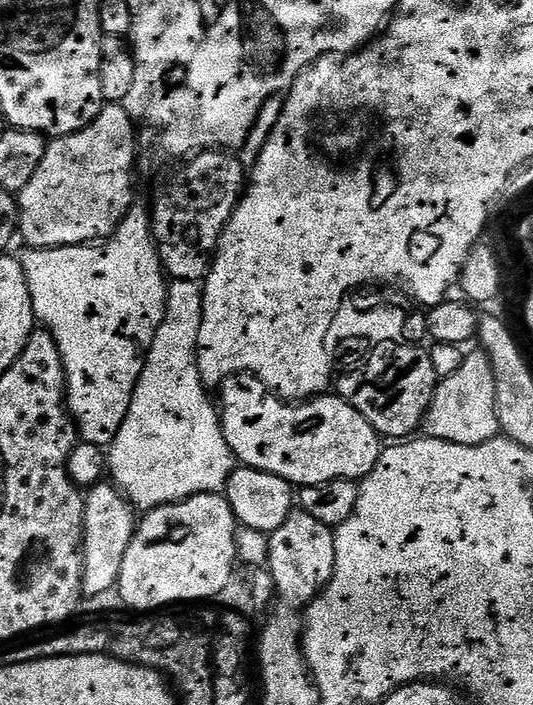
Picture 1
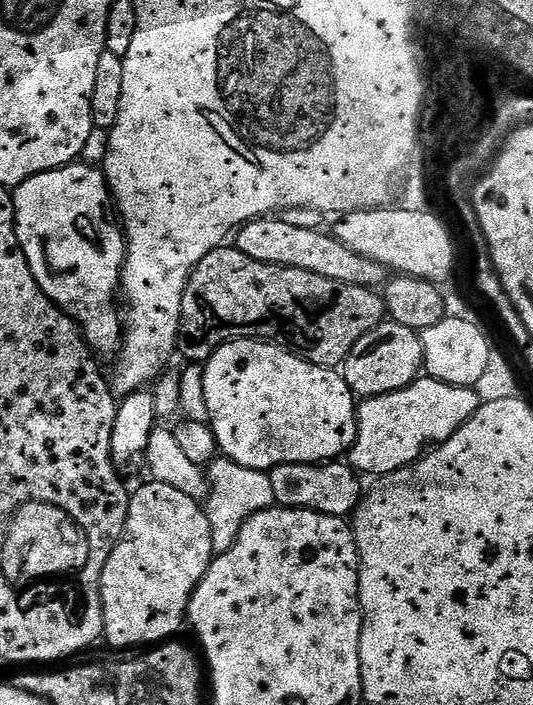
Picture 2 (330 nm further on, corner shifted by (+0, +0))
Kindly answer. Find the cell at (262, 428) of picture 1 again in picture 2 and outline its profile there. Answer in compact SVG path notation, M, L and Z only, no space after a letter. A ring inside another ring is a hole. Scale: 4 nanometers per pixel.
M251 338L231 340L229 344L221 344L204 364L204 389L206 390L206 406L208 407L207 423L212 429L213 438L216 439L216 447L227 459L238 462L238 466L246 466L259 472L269 473L273 468L283 464L323 464L343 457L340 455L343 452L345 455L351 449L352 443L356 441L358 400L350 390L343 375L335 368L323 368L317 364L311 364L301 356L296 356L288 349L280 347L279 344Z

